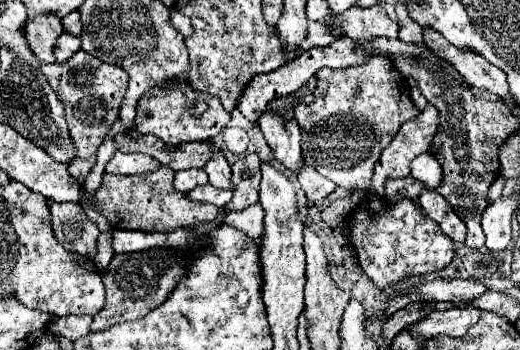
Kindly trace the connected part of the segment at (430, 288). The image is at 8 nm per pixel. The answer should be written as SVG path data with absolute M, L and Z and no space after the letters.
M435 279L431 283L425 283L417 289L413 289L407 295L393 297L389 307L385 309L387 315L393 315L395 311L403 309L411 301L423 299L423 301L453 301L453 303L469 303L477 297L481 297L485 291L489 291L483 283L471 281L471 279Z

